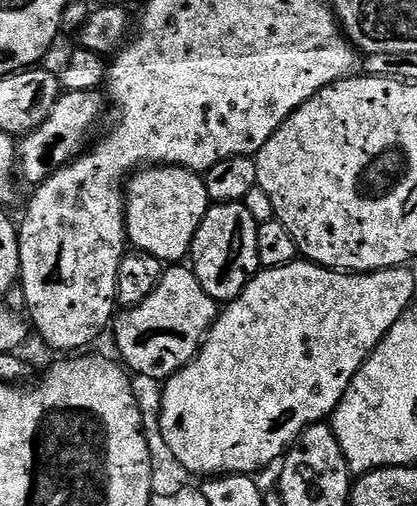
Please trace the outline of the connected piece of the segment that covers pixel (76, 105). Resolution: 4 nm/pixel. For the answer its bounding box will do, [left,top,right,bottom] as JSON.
[17,90,105,185]

